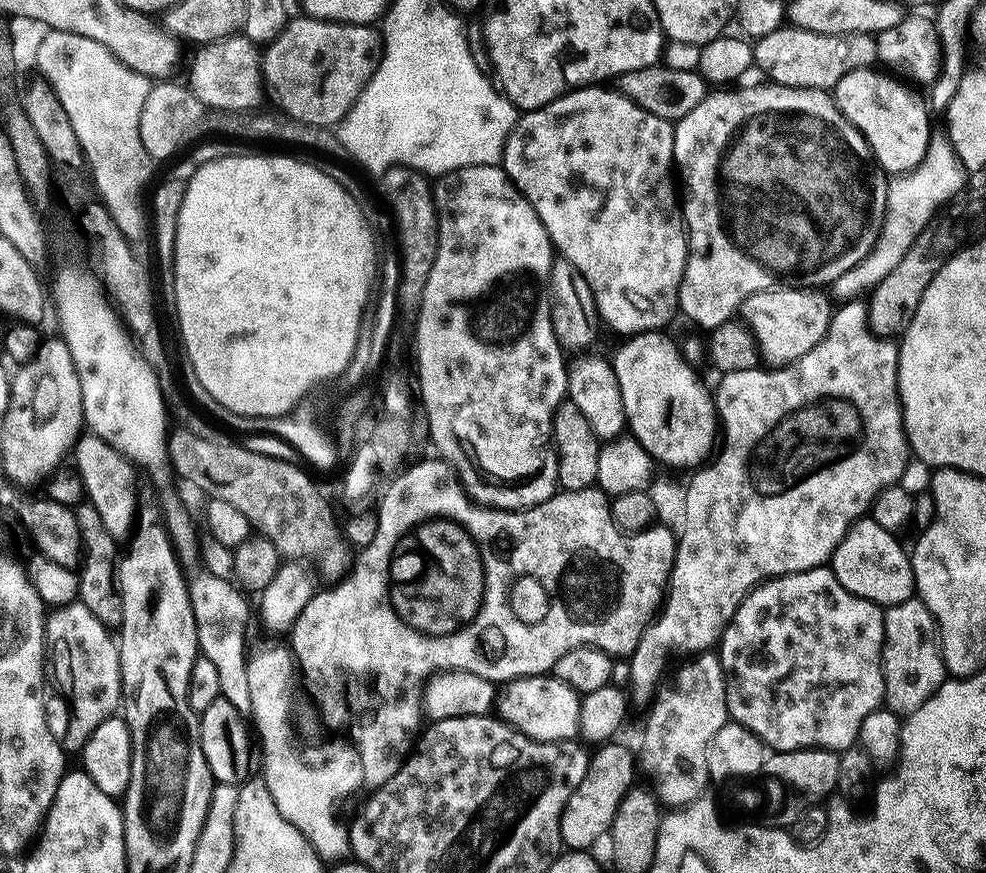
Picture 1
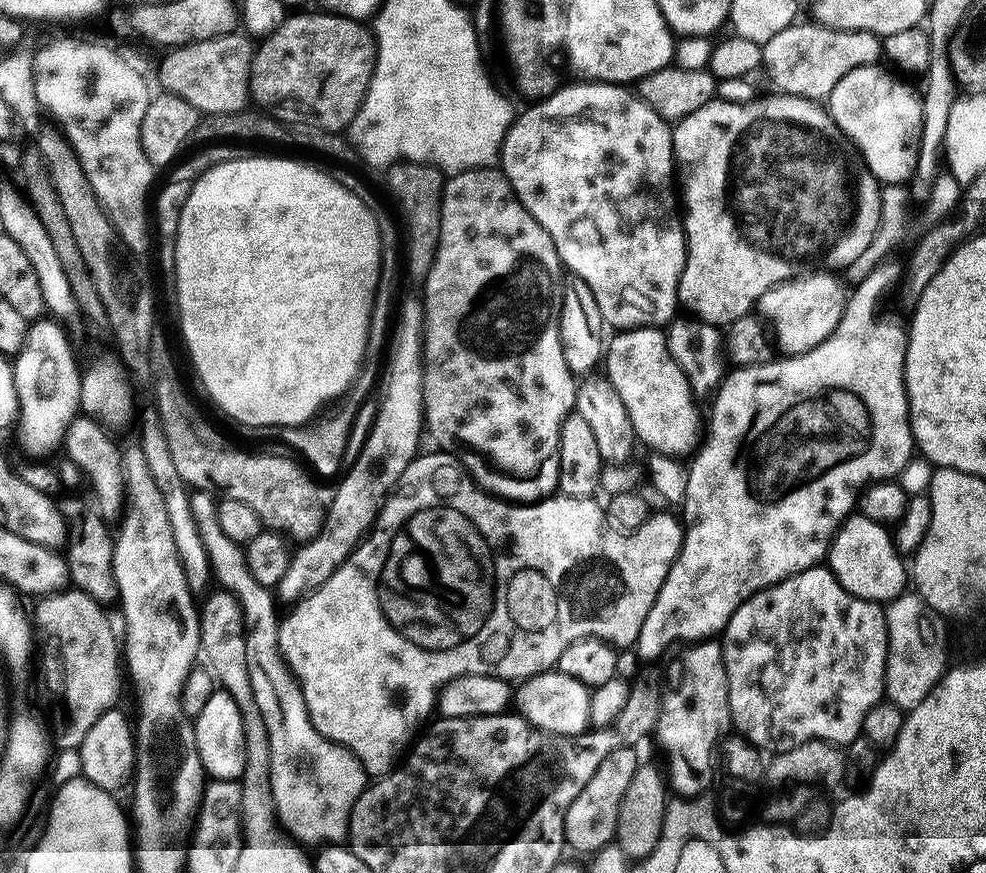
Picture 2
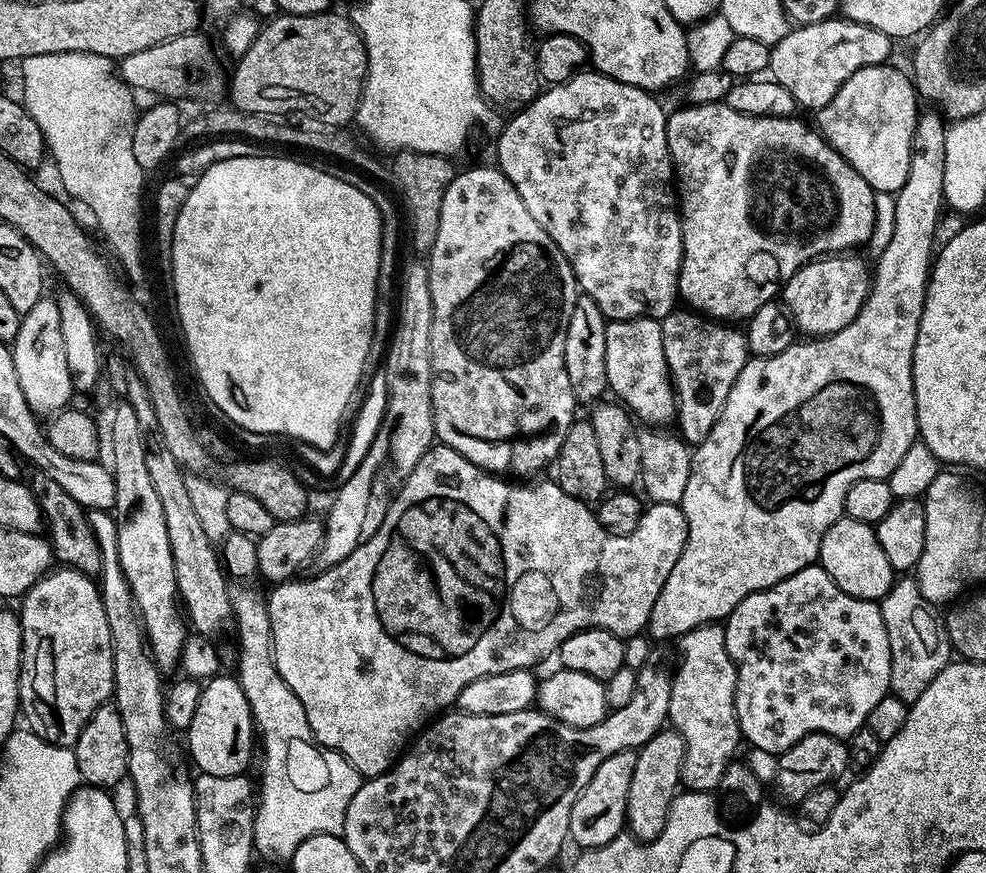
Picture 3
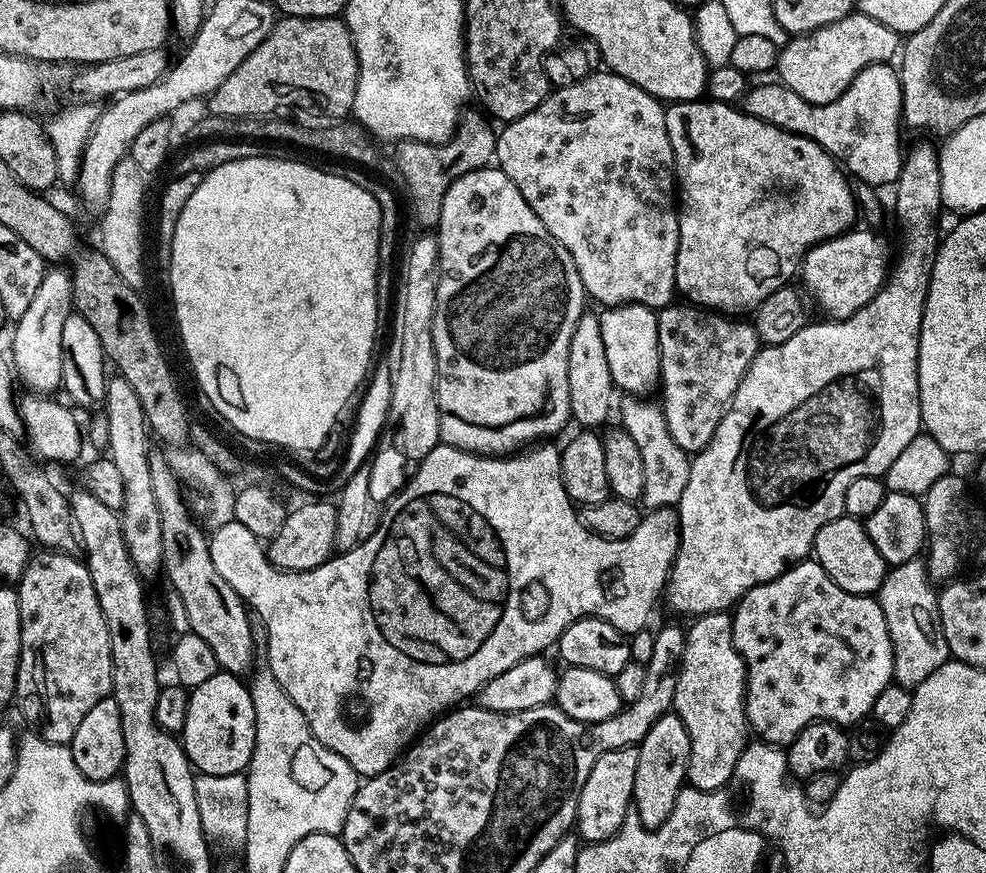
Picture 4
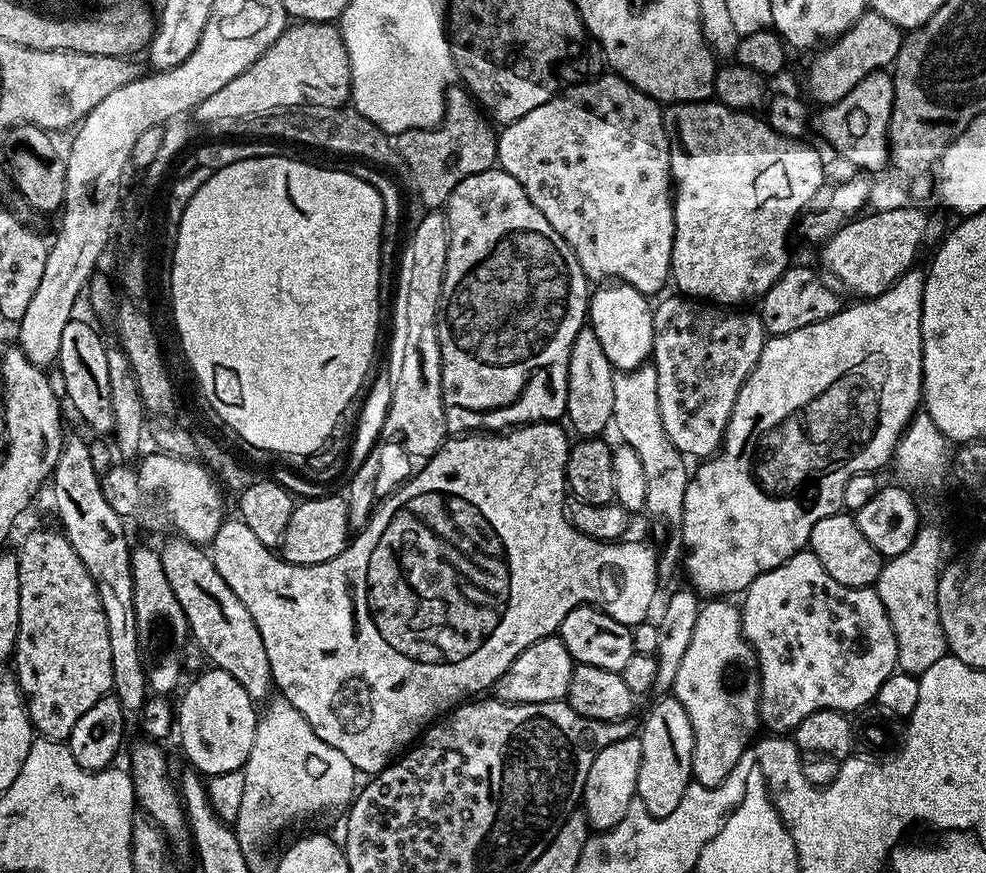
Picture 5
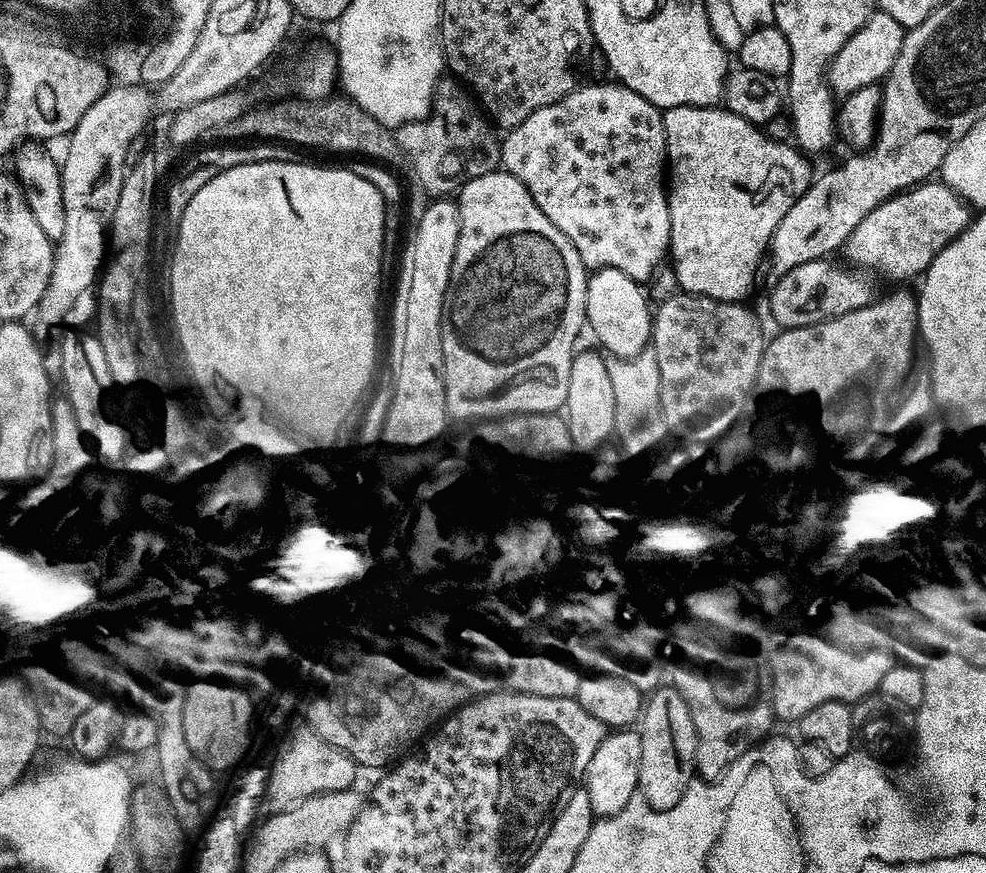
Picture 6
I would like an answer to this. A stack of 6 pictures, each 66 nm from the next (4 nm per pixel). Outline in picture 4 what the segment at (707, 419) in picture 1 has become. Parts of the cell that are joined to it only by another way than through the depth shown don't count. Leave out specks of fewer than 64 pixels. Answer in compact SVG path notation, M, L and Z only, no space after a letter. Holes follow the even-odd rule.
M641 304L608 306L599 313L602 342L606 345L606 366L610 366L613 385L621 393L643 397L660 383L657 313Z

